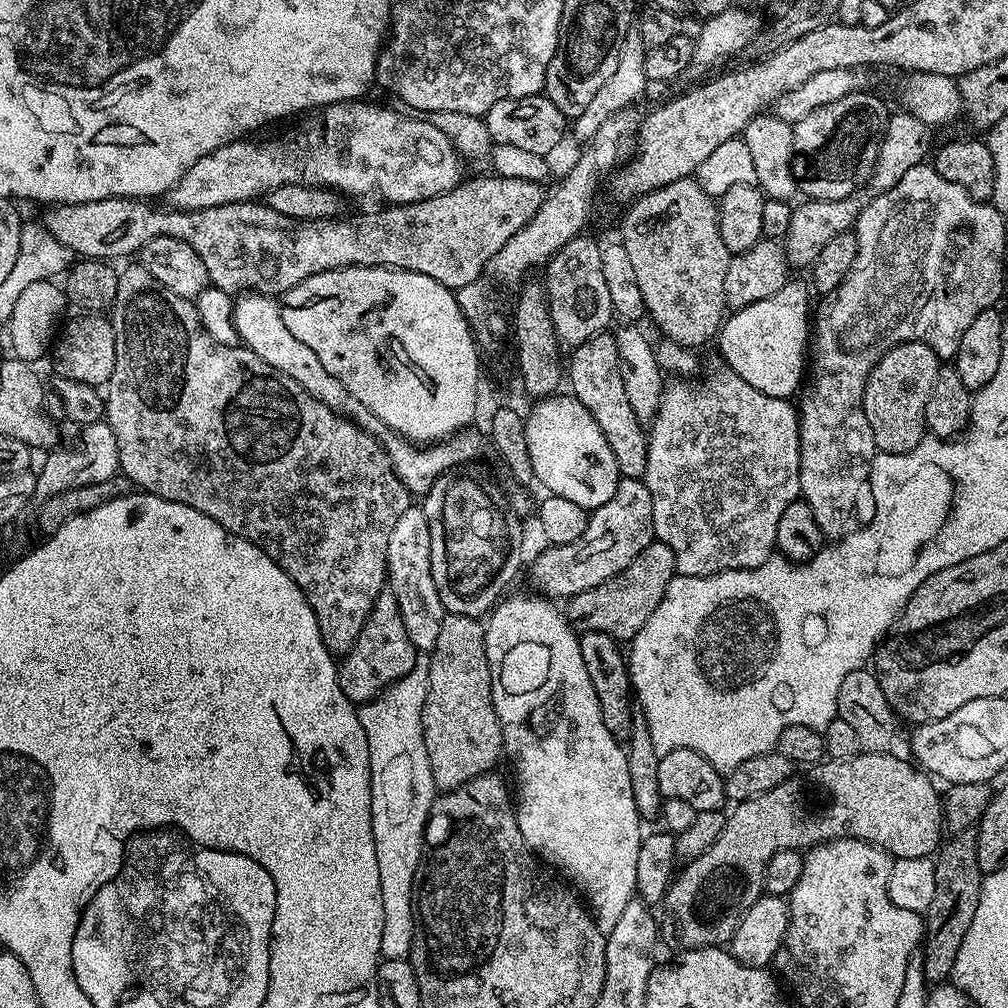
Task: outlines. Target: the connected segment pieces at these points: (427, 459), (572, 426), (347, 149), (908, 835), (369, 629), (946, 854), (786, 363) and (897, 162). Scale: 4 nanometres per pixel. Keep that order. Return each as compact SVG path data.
M259 294L241 295L235 301L232 319L236 321L236 329L247 351L258 354L262 362L274 366L274 370L282 370L286 378L294 378L294 382L298 382L302 390L318 398L318 402L330 406L330 410L334 410L339 416L348 417L360 428L365 428L371 436L377 437L384 445L398 478L408 487L413 497L422 498L443 472L467 465L475 461L472 459L479 454L480 436L476 432L468 432L469 430L461 430L456 435L449 436L447 440L417 446L387 428L374 413L362 406L362 402L358 402L358 398L354 398L354 394L350 394L350 390L346 390L346 386L342 386L342 382L338 382L338 378L334 378L334 374L326 370L326 366L322 366L322 362L318 362L318 354L314 354L310 346L298 342L298 338L294 338L290 330L286 330L286 322L282 322L280 304L273 297Z
M553 394L535 401L536 404L524 416L526 426L526 450L530 450L530 466L535 483L541 484L545 493L570 498L570 502L589 510L598 506L606 506L614 490L618 490L621 480L618 462L614 462L614 454L610 451L610 442L606 442L606 434L598 430L598 422L571 394Z
M368 102L329 105L322 114L324 125L302 133L296 144L251 144L251 139L241 138L233 144L227 144L206 154L206 158L198 158L198 162L194 162L194 166L190 166L190 170L186 170L184 177L167 193L167 203L174 208L206 210L210 206L256 200L259 192L261 195L267 193L269 188L277 188L283 184L305 184L317 188L335 188L348 198L372 196L377 192L384 199L383 203L391 206L417 204L426 198L434 198L438 194L448 192L461 183L462 159L454 150L450 138L442 134L442 130L435 129L415 115L364 103Z
M861 751L859 756L850 758L849 760L833 760L821 762L815 766L809 767L805 776L793 774L786 782L782 782L782 786L774 786L774 790L766 790L766 794L758 794L749 800L741 800L735 805L736 808L731 813L727 813L724 825L722 826L722 834L718 834L718 838L706 851L695 859L687 861L677 871L672 884L668 888L666 897L666 909L672 915L672 920L676 923L676 932L680 935L680 940L684 943L685 949L690 948L718 948L727 945L731 941L734 930L738 930L738 922L742 922L742 918L746 914L746 910L750 910L750 906L754 906L754 902L758 902L761 896L765 895L764 871L769 862L774 858L774 854L778 854L787 848L795 848L797 850L807 850L818 844L825 844L827 840L841 840L847 836L852 840L864 840L867 844L874 844L877 848L883 848L889 856L901 860L902 858L922 858L923 856L931 857L933 853L941 847L942 835L945 831L944 827L944 809L942 807L942 796L938 791L937 785L934 783L933 777L927 772L921 770L915 763L903 760L900 756L892 756L888 752L866 752Z
M385 590L374 602L362 626L362 634L358 634L352 649L339 661L338 666L344 670L342 694L346 694L346 698L357 706L366 704L386 691L398 678L414 670L417 659L418 653L406 634L396 596L391 590Z
M976 828L949 835L934 859L934 902L930 902L926 913L926 943L922 955L924 977L929 982L944 982L951 977L958 950L962 950L962 938L966 938L966 930L970 930L970 922L974 922L974 910L978 910L982 873L978 866Z
M788 282L772 297L733 311L718 333L723 363L732 368L738 378L750 382L754 390L783 400L797 395L806 376L806 353L810 348L810 288L804 284Z
M907 110L893 111L888 117L888 125L884 131L884 140L880 144L880 157L876 159L870 175L863 185L862 190L841 200L813 200L805 199L805 204L796 204L790 218L790 230L784 235L782 241L785 258L793 269L807 269L822 254L822 246L834 238L834 234L842 234L849 231L855 225L860 211L868 205L878 194L890 190L914 166L925 163L930 156L928 143L932 140L933 129L922 122Z

